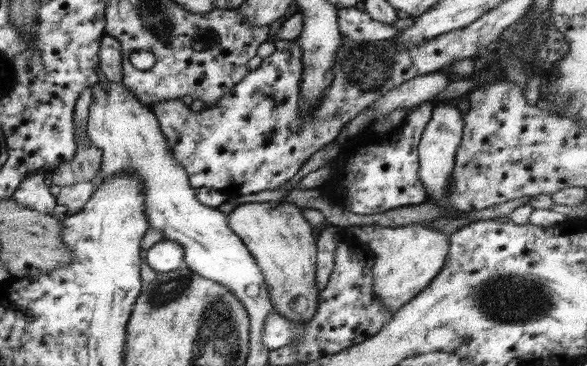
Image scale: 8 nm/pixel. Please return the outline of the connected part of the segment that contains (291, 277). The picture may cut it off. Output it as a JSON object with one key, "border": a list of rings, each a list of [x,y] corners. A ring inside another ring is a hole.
{"border":[[[279,201],[242,203],[228,214],[228,225],[261,267],[275,312],[296,324],[291,343],[298,343],[316,313],[320,297],[316,287],[317,247],[313,227],[303,217],[303,208]],[[295,298],[305,298],[305,312],[297,313],[291,308]]]}

